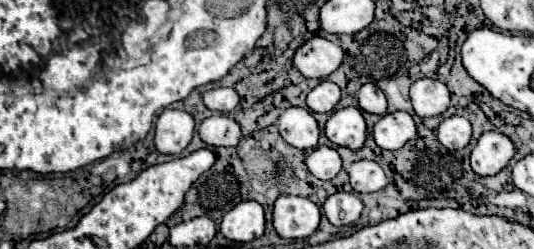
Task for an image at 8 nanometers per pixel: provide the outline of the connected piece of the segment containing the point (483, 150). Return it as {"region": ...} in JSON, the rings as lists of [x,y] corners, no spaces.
{"region":[[[483,132],[471,150],[471,168],[479,176],[493,176],[501,172],[515,154],[513,142],[499,132]]]}

